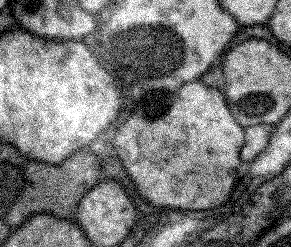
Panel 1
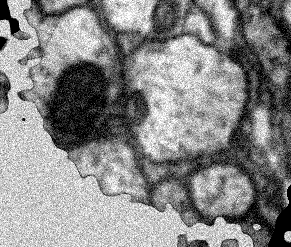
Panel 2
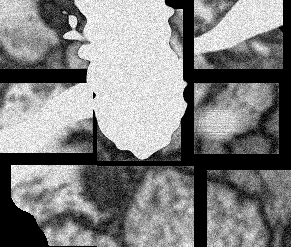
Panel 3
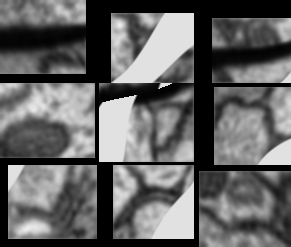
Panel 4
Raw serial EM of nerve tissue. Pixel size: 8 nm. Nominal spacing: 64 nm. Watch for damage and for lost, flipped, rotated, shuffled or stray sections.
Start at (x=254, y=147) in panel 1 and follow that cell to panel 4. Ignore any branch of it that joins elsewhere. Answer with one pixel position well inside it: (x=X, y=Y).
(x=166, y=121)

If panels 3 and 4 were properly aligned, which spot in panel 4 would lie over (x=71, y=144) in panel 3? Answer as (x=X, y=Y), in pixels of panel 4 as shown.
(x=66, y=134)

